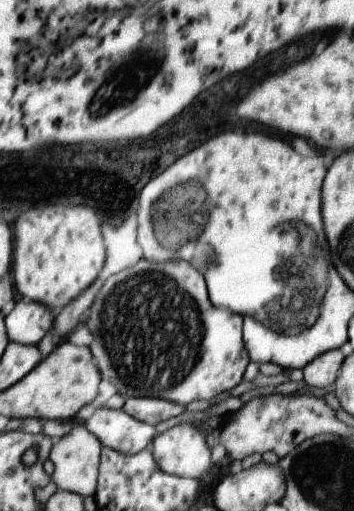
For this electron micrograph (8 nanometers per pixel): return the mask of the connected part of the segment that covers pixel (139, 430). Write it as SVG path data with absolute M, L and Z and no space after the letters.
M99 408L82 424L100 439L103 446L122 454L137 455L151 449L157 437L154 425L135 419L124 409Z

